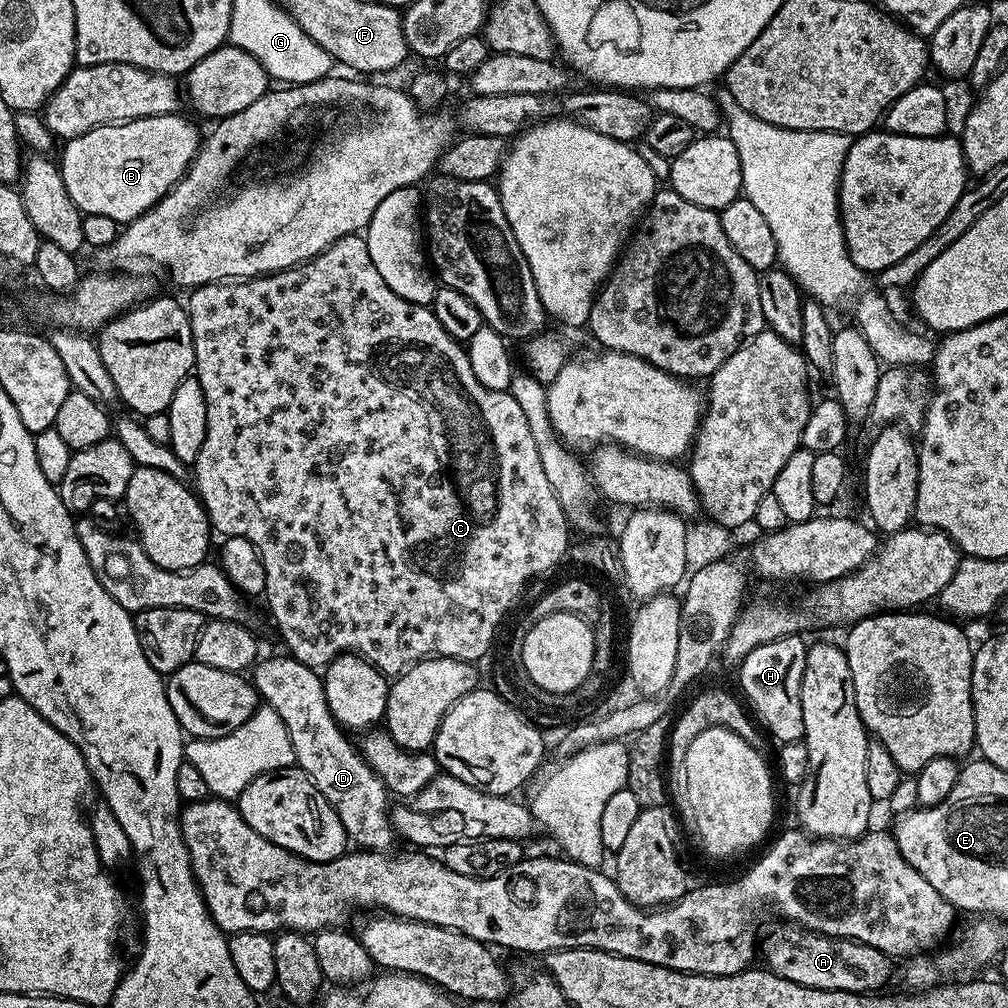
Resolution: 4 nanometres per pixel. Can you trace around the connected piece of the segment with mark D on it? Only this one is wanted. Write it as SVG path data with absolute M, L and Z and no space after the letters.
M287 654L265 658L253 665L250 679L257 695L275 710L286 726L295 752L295 765L311 778L315 788L330 802L353 845L365 851L387 851L394 841L388 804L390 793L330 714L323 677Z

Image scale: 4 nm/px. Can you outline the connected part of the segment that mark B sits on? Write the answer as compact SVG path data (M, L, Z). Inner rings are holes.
M184 114L151 116L98 126L67 141L58 165L70 198L84 216L106 214L123 226L149 212L188 173L201 143L202 132Z

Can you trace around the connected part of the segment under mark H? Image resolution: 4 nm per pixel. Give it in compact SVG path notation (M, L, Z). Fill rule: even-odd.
M794 635L783 636L774 642L766 642L750 650L750 654L746 654L746 658L738 664L740 688L745 696L743 699L750 705L759 727L769 737L772 735L780 744L795 744L804 739L800 683L802 670L806 666L809 645L803 644L800 640L803 639L799 635Z

